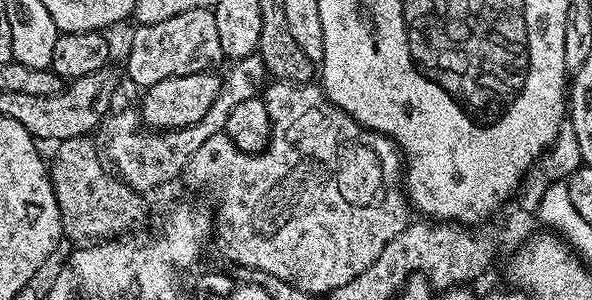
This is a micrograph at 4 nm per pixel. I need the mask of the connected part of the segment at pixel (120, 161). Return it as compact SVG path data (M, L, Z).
M258 54L233 60L229 66L230 68L222 75L220 93L216 93L216 101L212 101L212 109L208 109L208 113L204 113L204 117L200 117L196 125L188 125L171 131L156 131L147 127L142 121L141 114L130 107L124 108L123 111L115 110L105 120L104 159L122 182L133 187L135 191L151 193L150 191L156 190L157 187L172 182L177 175L179 178L192 161L196 149L200 149L200 145L204 145L208 137L225 132L226 122L232 109L236 109L236 105L244 101L257 99L263 94L268 83L268 72Z

